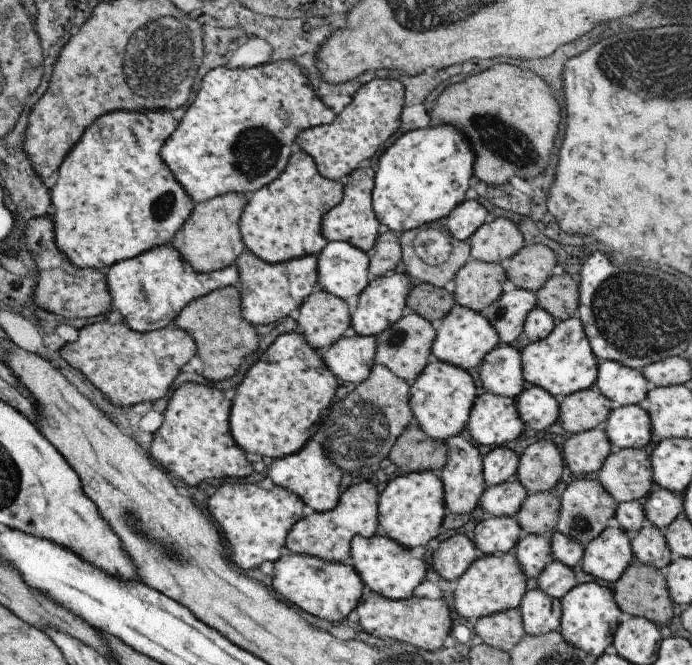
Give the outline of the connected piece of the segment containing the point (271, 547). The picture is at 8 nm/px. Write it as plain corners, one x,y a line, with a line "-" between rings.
227,481
215,483
213,494
210,498
208,497
208,510
214,518
220,534
226,540
224,544
228,551
229,560
232,560
238,568
246,569
256,568
266,561
274,562
282,556
286,536
291,527
301,520
304,506
298,496
278,486
266,490
257,484
236,484

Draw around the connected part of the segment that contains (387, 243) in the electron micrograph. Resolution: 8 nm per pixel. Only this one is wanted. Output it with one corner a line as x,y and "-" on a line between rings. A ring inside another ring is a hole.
394,232
379,234
370,253
369,275
371,278
392,274
401,261
398,235

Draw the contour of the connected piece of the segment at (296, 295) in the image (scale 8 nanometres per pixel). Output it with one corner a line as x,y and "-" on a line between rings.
246,250
234,262
239,275
238,290
241,316
252,327
274,324
282,318
295,315
305,299
318,284
318,256
311,255
279,264
269,264

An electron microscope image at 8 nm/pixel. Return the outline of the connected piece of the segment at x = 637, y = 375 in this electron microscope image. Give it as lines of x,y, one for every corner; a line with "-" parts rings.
602,361
597,366
595,390
619,407
638,405
644,401
651,384
640,371
615,361

